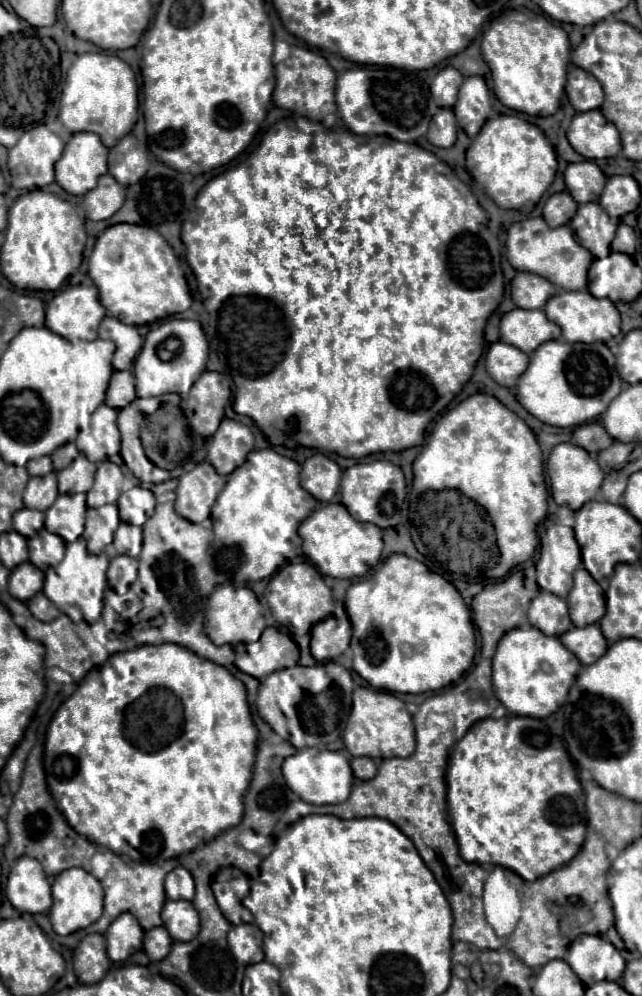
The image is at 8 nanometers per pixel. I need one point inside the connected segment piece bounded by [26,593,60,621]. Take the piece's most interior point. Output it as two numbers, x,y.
41,608

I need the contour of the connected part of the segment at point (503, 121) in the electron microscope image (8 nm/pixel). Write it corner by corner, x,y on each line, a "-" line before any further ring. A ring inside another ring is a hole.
500,115
484,123
480,135
472,139
466,151
466,169
498,207
530,213
554,181
558,163
554,147
536,125
516,115

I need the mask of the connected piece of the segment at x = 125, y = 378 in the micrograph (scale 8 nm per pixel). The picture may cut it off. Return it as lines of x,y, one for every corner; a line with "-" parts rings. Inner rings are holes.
114,371
106,391
106,405
114,409
122,409
134,399
136,399
134,375
130,371

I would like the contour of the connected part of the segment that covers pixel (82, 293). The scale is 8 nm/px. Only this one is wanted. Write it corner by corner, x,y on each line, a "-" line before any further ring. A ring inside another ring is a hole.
74,285
74,287
66,287
64,291
60,291
50,299
50,303
46,305
46,327
52,333
68,339
70,343
94,341
98,339
98,323
104,319
104,315
106,311
98,299
98,289
94,285
90,287

